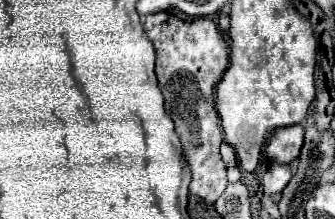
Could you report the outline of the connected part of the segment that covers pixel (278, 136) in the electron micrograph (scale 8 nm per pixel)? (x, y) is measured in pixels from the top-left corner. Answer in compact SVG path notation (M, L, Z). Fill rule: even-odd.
M290 125L286 129L276 129L266 146L266 156L276 163L292 163L298 159L304 143L304 127Z

